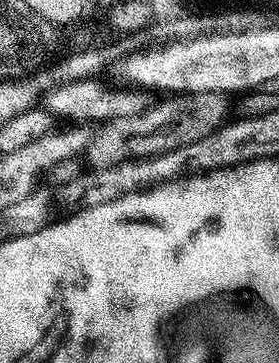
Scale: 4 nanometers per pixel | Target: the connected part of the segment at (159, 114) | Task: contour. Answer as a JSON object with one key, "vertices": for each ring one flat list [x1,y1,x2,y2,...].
{"vertices":[[192,92,162,99,164,100,159,104,158,101,151,103,150,107,132,118,105,121,99,127,102,129,91,135,90,143,87,144,84,153,85,163,87,165,90,163,89,167,95,170,167,154,212,134,228,118,226,116,228,96,225,92]]}

